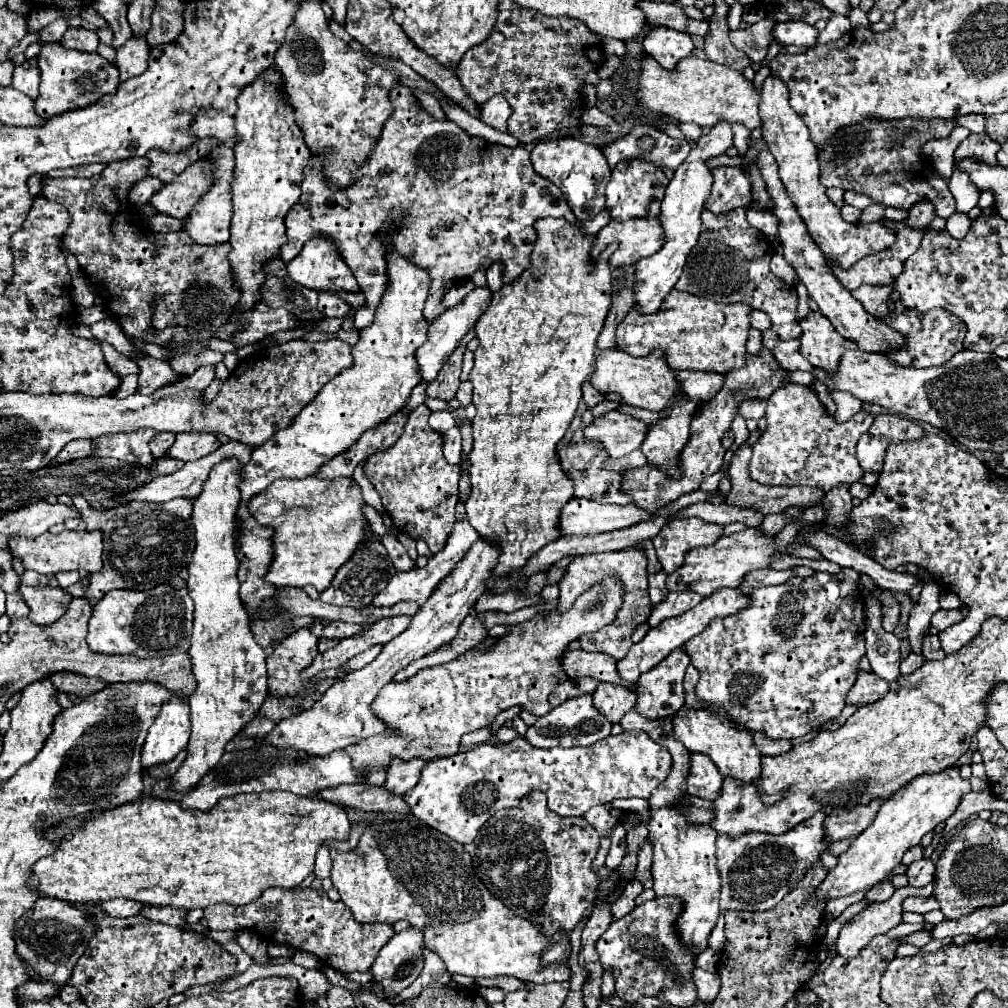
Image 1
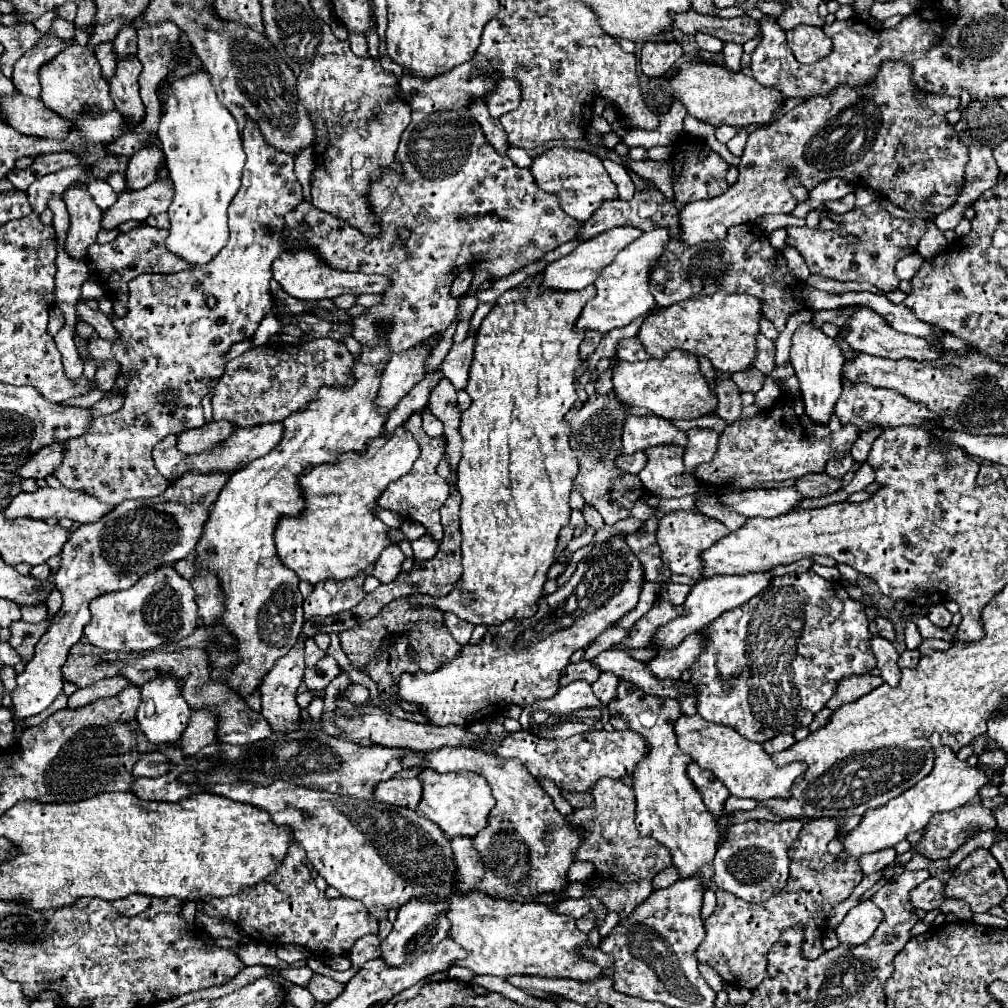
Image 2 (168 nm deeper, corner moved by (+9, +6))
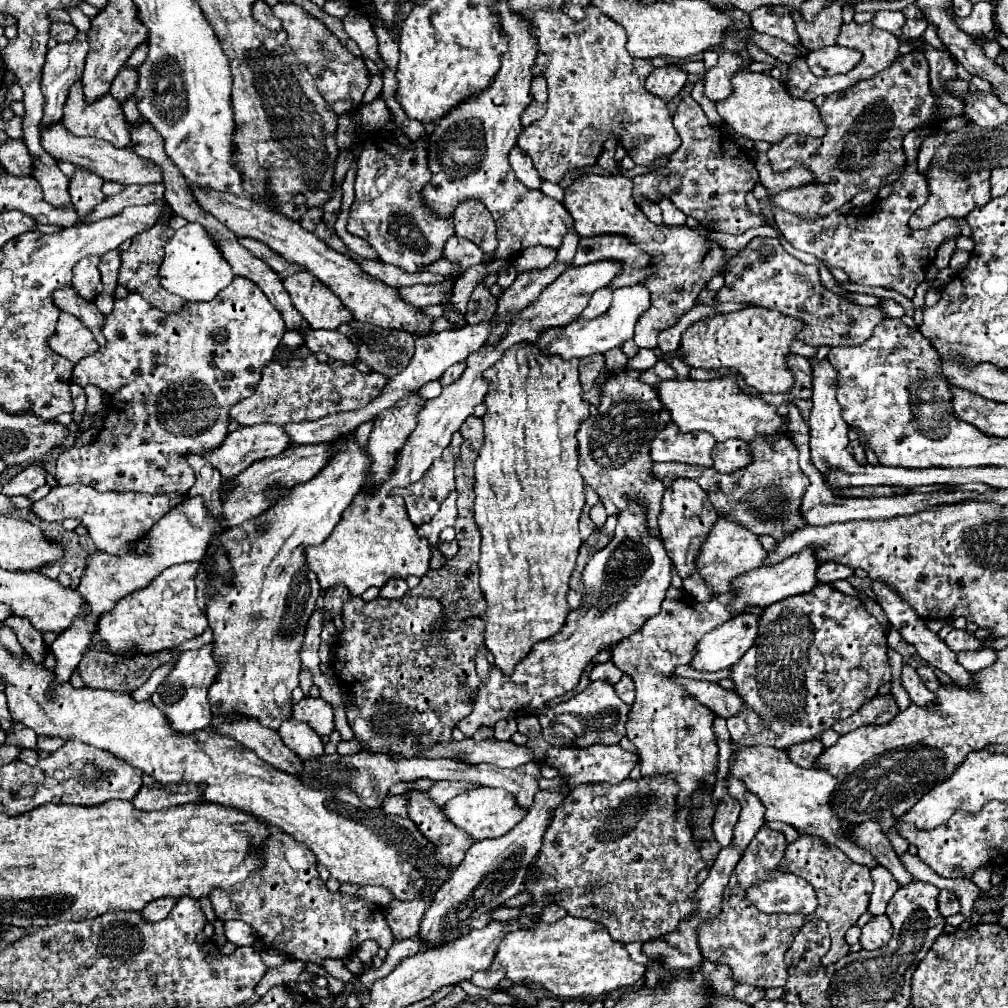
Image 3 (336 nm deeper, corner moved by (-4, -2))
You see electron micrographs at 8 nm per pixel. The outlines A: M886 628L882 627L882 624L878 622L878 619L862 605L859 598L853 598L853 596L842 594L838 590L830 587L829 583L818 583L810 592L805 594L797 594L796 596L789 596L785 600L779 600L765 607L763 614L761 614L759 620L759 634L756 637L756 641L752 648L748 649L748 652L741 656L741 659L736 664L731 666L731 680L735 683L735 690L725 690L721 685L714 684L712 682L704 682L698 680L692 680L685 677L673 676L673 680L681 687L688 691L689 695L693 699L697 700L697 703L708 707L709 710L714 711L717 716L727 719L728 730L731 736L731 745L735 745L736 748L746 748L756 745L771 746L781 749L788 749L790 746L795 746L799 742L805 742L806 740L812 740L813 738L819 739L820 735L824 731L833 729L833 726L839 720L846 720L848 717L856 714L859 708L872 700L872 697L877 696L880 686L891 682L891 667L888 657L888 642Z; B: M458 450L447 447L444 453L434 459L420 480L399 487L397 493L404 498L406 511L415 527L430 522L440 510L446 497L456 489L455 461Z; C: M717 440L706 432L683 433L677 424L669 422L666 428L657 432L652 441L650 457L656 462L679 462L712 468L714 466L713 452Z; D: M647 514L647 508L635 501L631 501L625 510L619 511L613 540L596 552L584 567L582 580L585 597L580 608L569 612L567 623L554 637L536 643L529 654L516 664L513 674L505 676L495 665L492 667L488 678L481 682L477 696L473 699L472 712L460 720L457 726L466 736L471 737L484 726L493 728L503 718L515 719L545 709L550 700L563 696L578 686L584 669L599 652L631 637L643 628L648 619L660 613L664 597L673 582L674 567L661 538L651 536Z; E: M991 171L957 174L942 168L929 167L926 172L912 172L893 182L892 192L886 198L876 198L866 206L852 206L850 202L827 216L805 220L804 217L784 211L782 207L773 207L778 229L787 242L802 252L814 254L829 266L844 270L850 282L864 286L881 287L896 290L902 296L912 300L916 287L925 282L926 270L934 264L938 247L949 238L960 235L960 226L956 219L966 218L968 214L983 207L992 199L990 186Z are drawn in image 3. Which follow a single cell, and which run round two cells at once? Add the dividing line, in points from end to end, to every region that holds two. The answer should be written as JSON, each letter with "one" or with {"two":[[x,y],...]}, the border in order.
{"A":{"two":[[734,690],[743,702],[744,707],[727,719]]},"B":"one","C":"one","D":"one","E":{"two":[[925,172],[929,193],[908,224],[912,228],[925,228],[945,217],[955,219]]}}

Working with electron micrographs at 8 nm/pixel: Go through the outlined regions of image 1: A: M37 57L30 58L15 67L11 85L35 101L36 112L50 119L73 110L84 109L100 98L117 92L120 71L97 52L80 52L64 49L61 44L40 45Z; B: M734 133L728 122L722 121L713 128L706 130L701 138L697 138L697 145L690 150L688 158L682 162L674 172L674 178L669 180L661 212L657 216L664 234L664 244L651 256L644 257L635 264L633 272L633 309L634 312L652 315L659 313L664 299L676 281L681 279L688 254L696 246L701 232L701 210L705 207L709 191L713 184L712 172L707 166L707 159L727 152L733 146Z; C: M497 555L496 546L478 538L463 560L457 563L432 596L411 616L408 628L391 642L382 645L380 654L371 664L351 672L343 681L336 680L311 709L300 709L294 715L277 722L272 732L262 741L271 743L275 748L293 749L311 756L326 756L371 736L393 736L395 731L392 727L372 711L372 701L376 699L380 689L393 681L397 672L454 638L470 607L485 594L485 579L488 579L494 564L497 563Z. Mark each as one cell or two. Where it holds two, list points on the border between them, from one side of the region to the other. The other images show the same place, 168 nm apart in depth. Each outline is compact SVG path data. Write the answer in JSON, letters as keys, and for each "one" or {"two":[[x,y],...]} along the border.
{"A":{"two":[[37,57],[36,65],[40,76],[38,94],[35,101]]},"B":"one","C":"one"}

